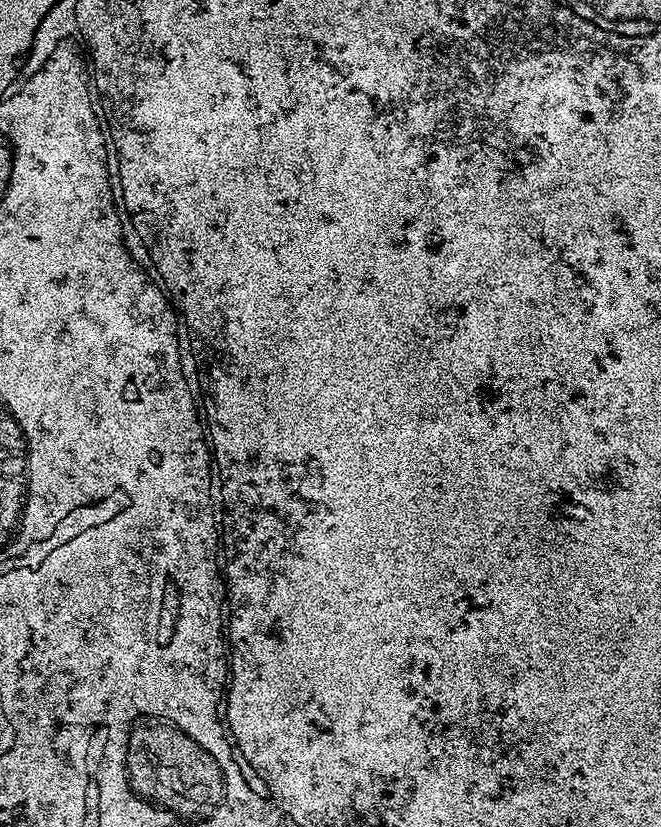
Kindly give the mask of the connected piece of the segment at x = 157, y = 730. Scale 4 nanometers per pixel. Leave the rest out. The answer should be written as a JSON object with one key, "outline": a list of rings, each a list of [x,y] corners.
{"outline":[[[136,712],[136,716],[128,720],[128,728],[124,728],[124,788],[128,788],[128,796],[132,796],[132,800],[227,794],[228,772],[224,772],[224,764],[216,760],[216,752],[212,752],[212,748],[204,748],[204,744],[200,744],[200,752],[196,752],[196,744],[192,744],[192,740],[184,740],[184,736],[192,736],[192,732],[188,732],[188,728],[180,728],[172,716],[160,716],[160,712]]]}

